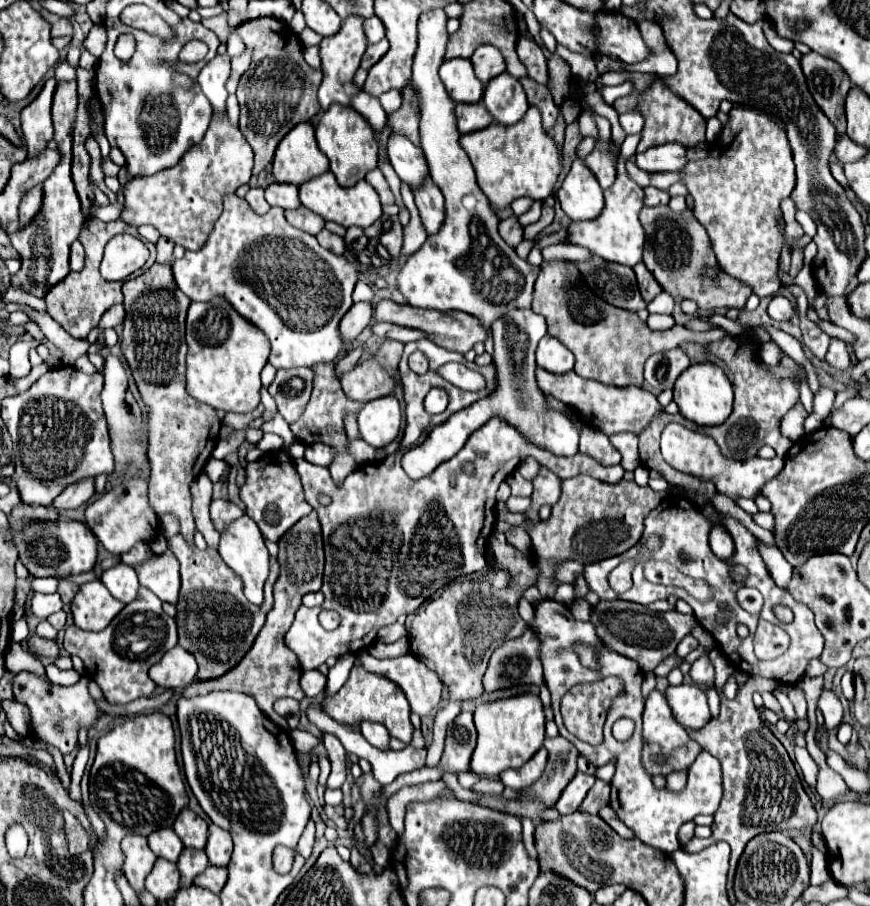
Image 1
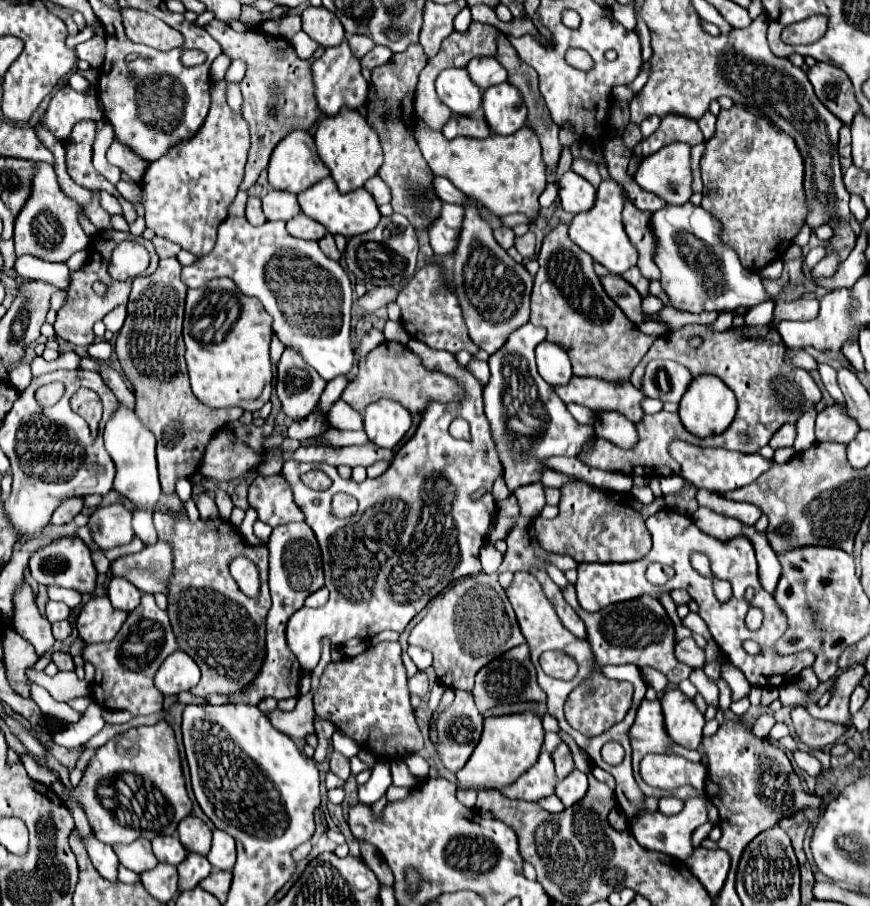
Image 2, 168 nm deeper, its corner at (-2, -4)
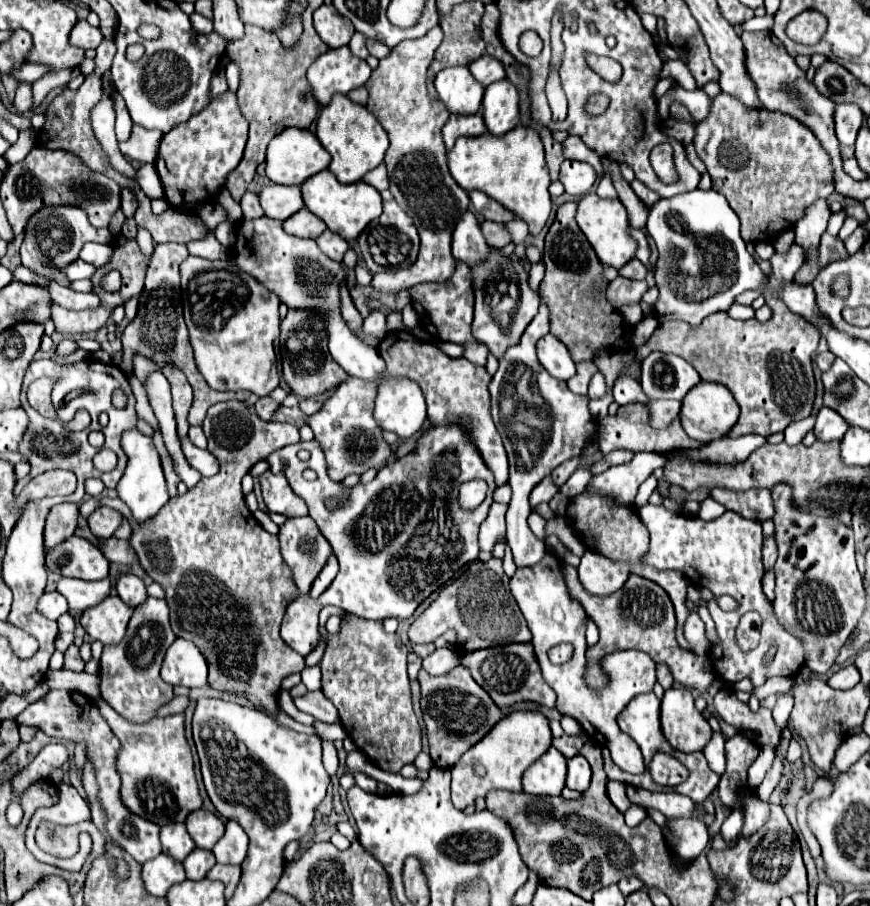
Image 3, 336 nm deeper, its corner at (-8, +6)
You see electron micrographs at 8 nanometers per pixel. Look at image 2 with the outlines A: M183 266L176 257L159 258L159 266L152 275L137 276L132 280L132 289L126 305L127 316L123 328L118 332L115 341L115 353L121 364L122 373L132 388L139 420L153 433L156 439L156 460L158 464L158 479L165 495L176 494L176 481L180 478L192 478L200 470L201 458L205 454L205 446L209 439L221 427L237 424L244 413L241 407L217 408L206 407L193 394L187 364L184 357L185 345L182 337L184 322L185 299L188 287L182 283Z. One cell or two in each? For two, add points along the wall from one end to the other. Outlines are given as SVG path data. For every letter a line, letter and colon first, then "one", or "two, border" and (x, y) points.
A: one

